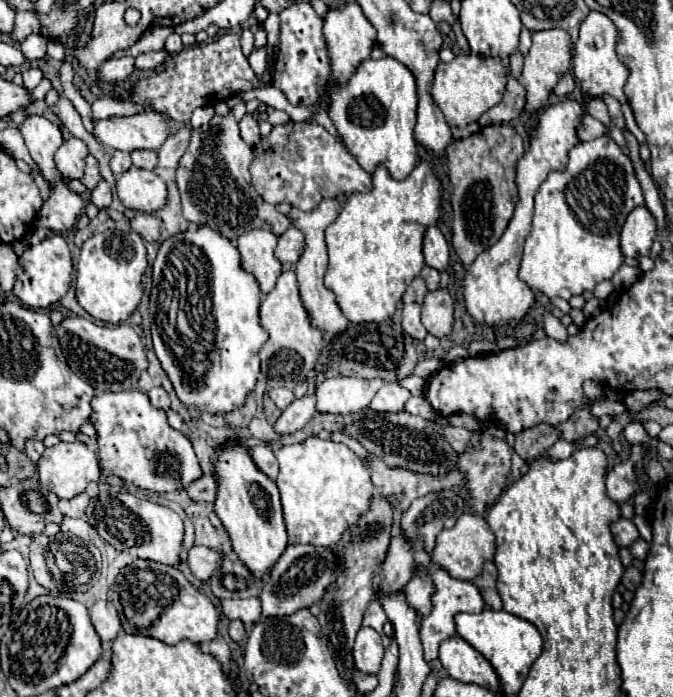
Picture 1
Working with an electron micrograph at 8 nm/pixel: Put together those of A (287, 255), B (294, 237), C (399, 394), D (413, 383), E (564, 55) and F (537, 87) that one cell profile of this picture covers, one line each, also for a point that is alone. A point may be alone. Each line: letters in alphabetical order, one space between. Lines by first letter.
A B
C
D
E F

